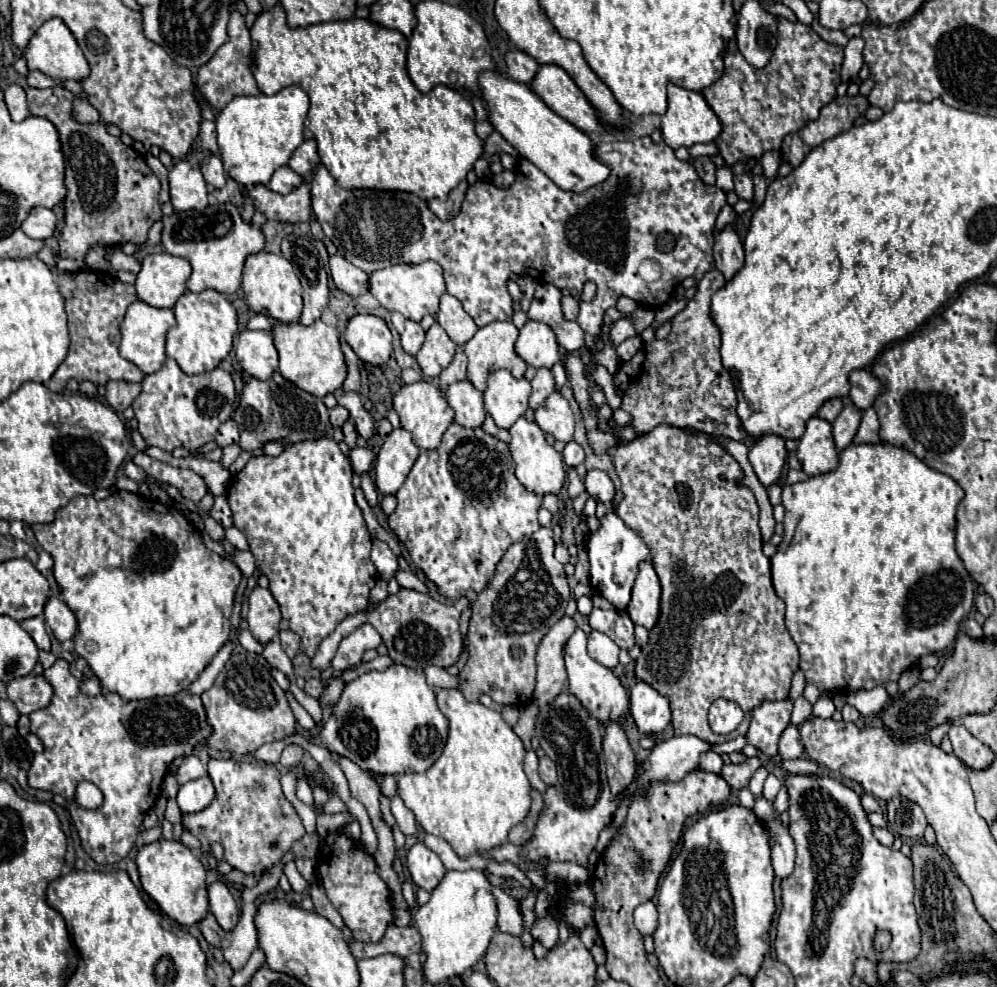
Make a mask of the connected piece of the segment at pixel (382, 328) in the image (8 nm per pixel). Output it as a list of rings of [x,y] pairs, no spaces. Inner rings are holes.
[[[354,315],[348,321],[344,339],[364,363],[382,365],[392,355],[390,329],[386,321],[376,315]]]

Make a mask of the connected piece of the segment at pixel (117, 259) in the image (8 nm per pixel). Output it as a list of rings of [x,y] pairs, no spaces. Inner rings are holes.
[[[116,249],[112,255],[108,255],[108,263],[114,271],[132,271],[132,273],[140,271],[140,263],[134,257],[122,253],[120,249]]]

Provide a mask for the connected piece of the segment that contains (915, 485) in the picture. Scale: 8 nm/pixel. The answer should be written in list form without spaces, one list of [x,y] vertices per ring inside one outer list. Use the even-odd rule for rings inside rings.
[[[878,443],[878,445],[848,445],[840,451],[840,465],[824,475],[810,477],[804,483],[784,485],[782,489],[782,505],[786,507],[784,519],[784,539],[778,545],[776,555],[770,559],[772,567],[772,585],[776,595],[786,603],[786,629],[794,643],[800,649],[800,669],[804,671],[806,683],[816,685],[820,691],[828,693],[850,693],[860,689],[874,689],[888,681],[898,681],[898,677],[918,663],[920,657],[936,651],[944,651],[948,645],[956,641],[960,631],[960,623],[966,621],[972,605],[974,605],[974,581],[964,569],[956,549],[954,549],[954,529],[956,529],[956,505],[964,497],[964,491],[952,477],[930,469],[916,455],[906,449]]]

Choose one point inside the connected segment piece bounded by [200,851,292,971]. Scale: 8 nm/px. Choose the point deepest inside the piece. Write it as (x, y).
(237, 945)

